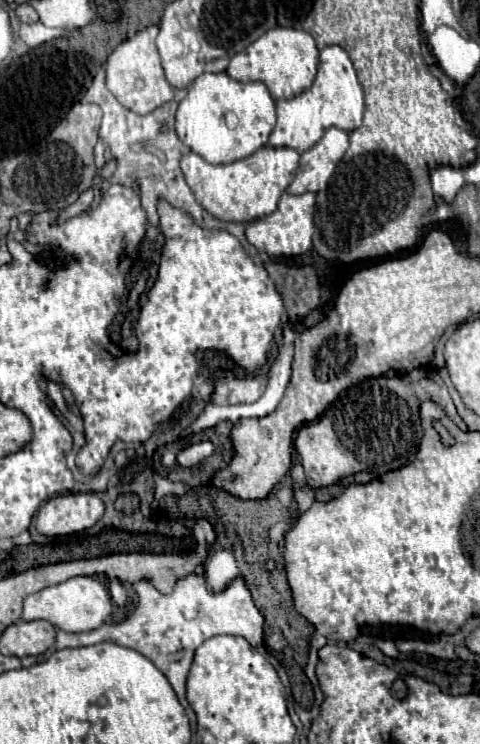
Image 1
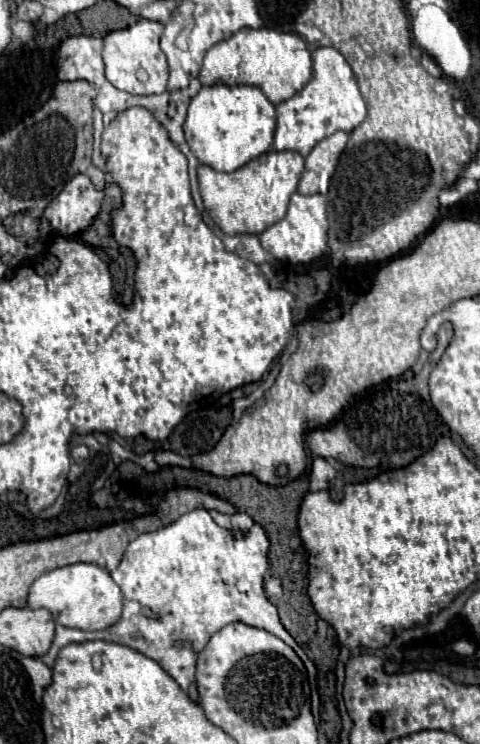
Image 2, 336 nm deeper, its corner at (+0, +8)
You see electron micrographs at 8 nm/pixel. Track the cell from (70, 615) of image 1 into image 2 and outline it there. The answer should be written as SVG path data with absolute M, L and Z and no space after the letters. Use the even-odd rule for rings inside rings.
M70 564L50 570L36 578L28 594L30 608L46 608L54 620L66 628L78 630L104 630L118 622L122 612L122 592L112 580L110 572L96 564Z

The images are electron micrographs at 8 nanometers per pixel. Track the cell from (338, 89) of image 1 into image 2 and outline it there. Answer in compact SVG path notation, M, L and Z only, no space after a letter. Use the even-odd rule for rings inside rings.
M316 48L312 52L312 62L312 80L290 100L276 106L276 129L272 144L272 150L276 152L294 150L308 156L318 140L324 140L338 130L352 132L366 118L366 104L360 96L356 76L344 56L336 48Z

